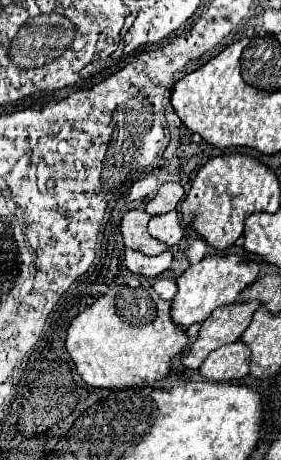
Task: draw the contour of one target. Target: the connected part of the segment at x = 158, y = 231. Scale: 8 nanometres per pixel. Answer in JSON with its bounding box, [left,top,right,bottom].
[148,211,184,245]

